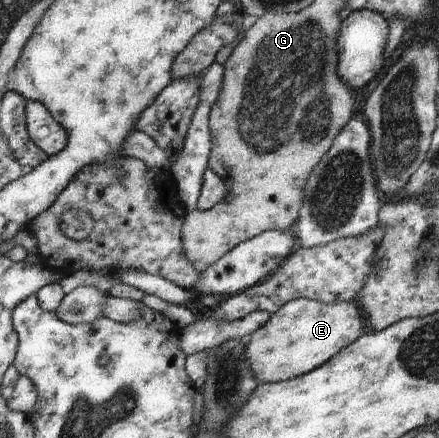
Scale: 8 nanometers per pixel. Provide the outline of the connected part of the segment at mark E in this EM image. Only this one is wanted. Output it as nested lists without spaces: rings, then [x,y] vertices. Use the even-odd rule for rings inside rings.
[[[305,298],[290,300],[270,315],[266,324],[262,324],[258,330],[252,332],[250,341],[247,340],[248,342],[244,344],[244,358],[252,370],[252,376],[259,383],[277,383],[302,376],[322,366],[332,356],[338,354],[340,350],[364,334],[366,320],[362,319],[362,314],[357,306],[358,303],[355,301],[322,304],[322,302],[306,300]]]

